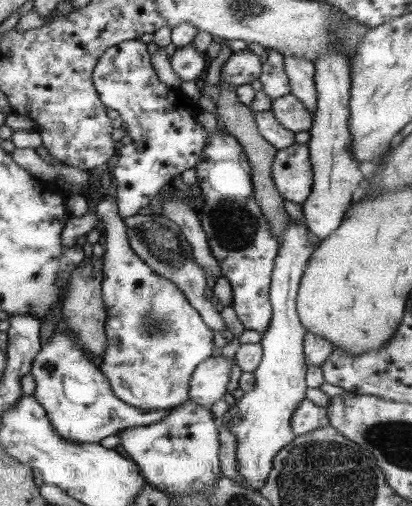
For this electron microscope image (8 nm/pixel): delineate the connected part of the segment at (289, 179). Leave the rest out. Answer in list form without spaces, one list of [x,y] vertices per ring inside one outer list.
[[[297,144],[277,150],[272,176],[284,200],[302,204],[310,196],[313,168],[307,144]]]

